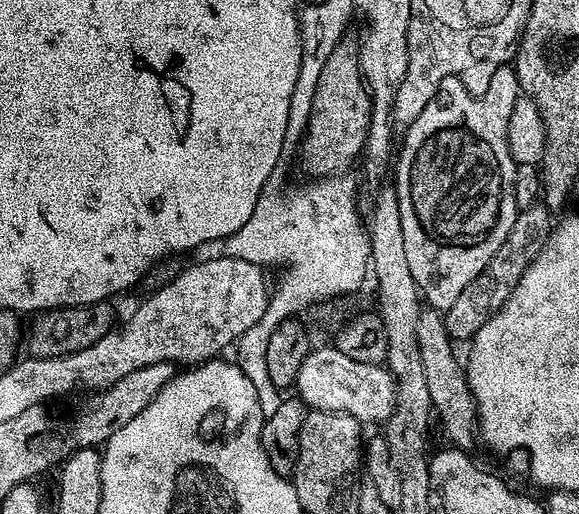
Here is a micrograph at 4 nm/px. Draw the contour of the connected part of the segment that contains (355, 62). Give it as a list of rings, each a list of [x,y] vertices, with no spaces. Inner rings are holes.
[[[345,37],[336,44],[336,48],[326,57],[326,65],[318,73],[318,85],[314,89],[314,101],[310,109],[308,124],[300,146],[300,167],[308,177],[327,177],[347,172],[352,162],[361,158],[364,142],[368,136],[368,126],[372,116],[372,97],[368,94],[368,84],[360,74],[360,49],[355,38]]]

